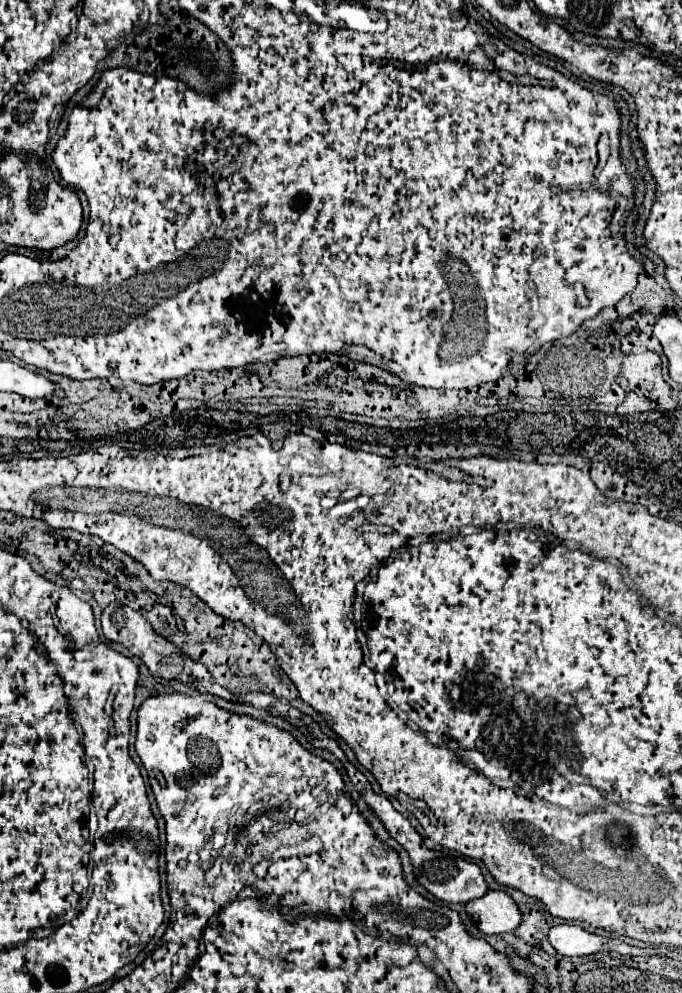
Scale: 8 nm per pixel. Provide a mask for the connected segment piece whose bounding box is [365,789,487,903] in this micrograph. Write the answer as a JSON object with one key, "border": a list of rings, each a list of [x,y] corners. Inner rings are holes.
{"border":[[[369,789],[365,793],[365,801],[375,811],[375,815],[383,821],[383,825],[387,827],[391,837],[397,839],[409,851],[409,857],[415,865],[417,879],[429,893],[433,893],[437,899],[441,899],[445,903],[467,903],[473,899],[481,899],[487,893],[487,883],[485,883],[485,877],[477,863],[465,861],[463,857],[449,857],[443,851],[433,851],[429,847],[425,847],[423,837],[411,827],[411,823],[391,805],[391,801],[387,797],[373,793],[373,789]]]}

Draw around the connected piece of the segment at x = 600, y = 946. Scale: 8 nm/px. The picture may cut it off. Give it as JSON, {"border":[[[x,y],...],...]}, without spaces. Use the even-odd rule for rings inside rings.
{"border":[[[557,925],[549,931],[549,943],[559,955],[591,955],[607,949],[609,939],[595,935],[579,925]]]}

